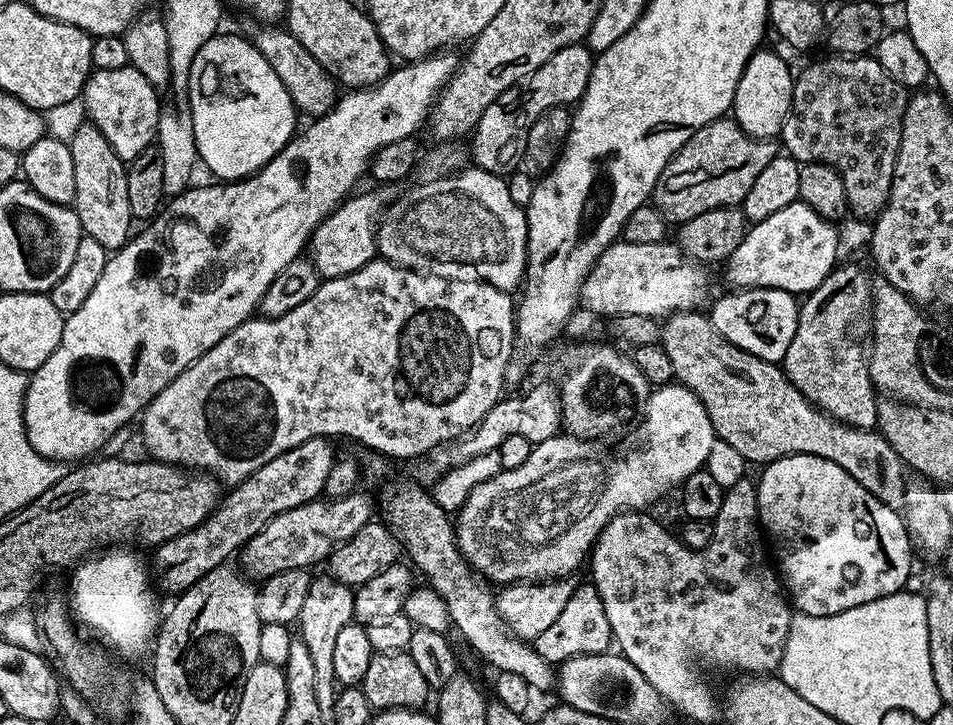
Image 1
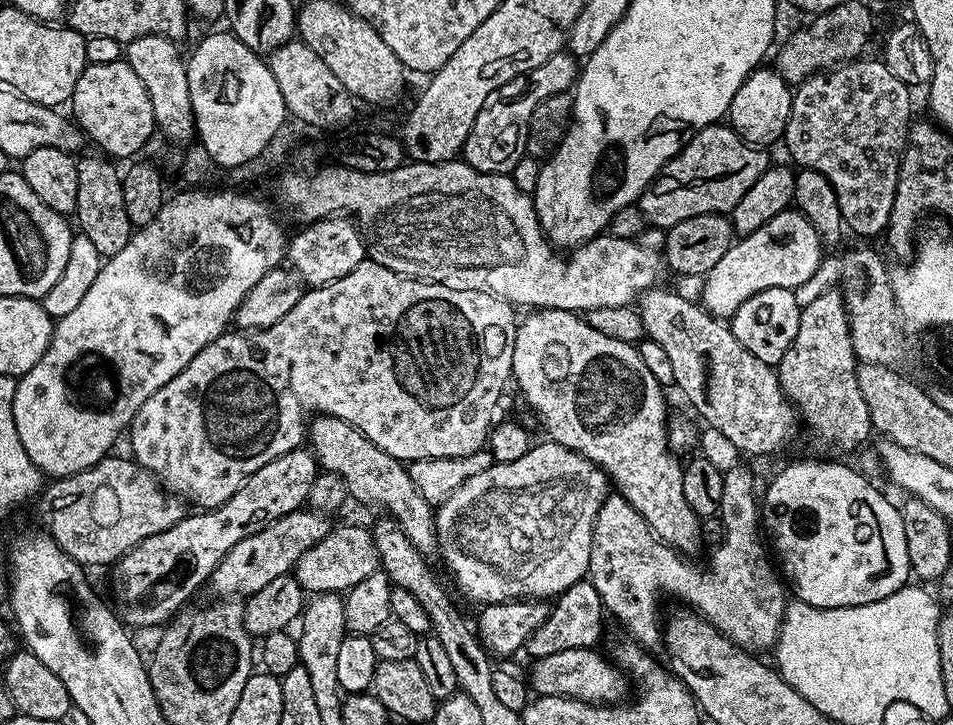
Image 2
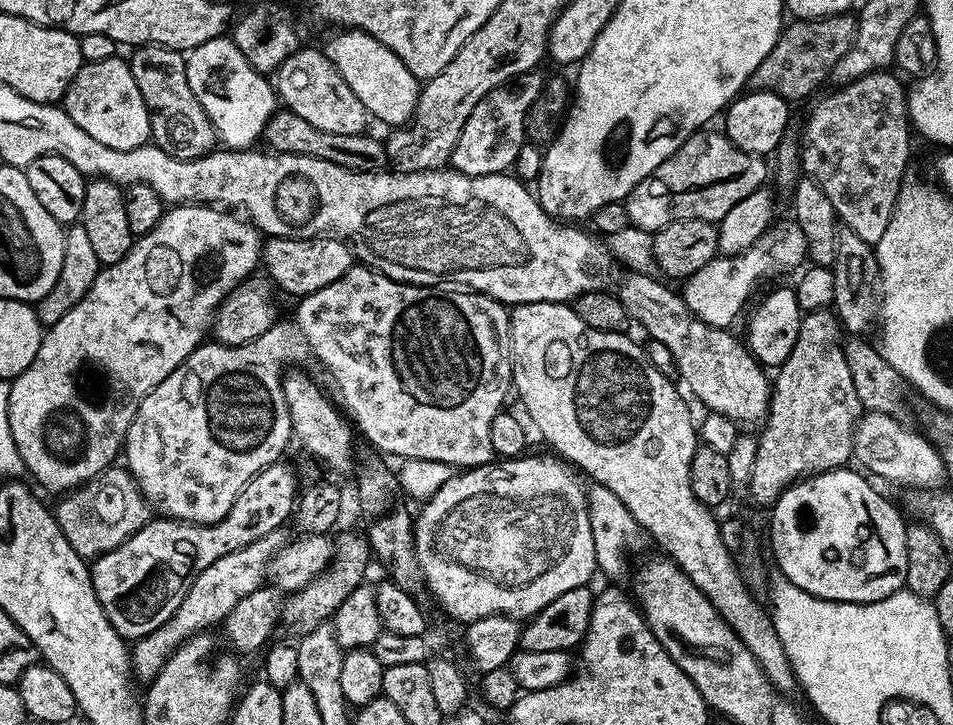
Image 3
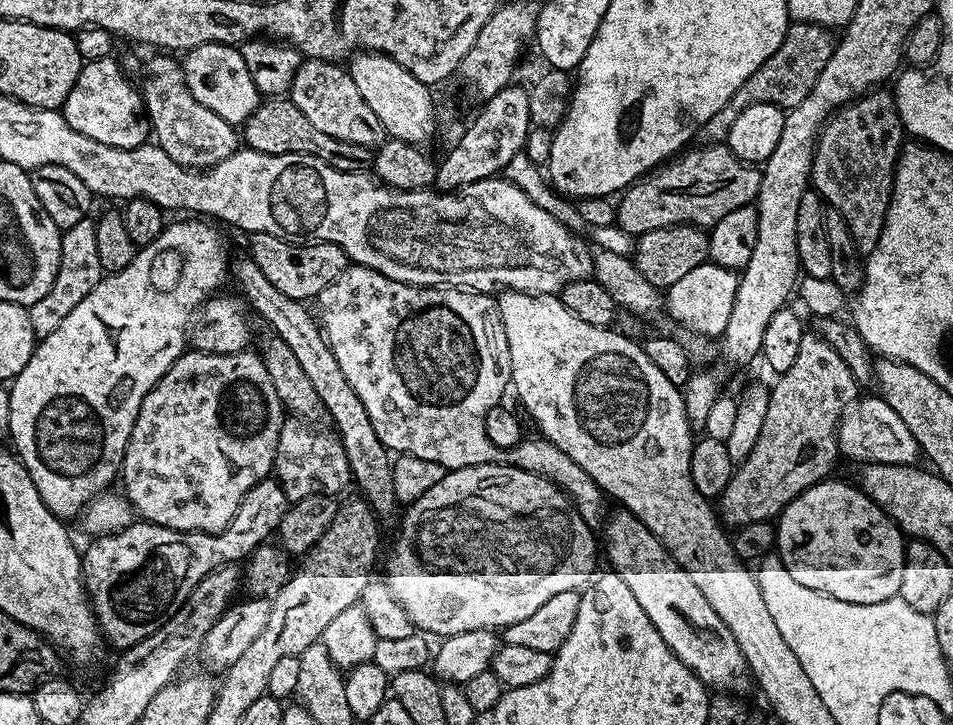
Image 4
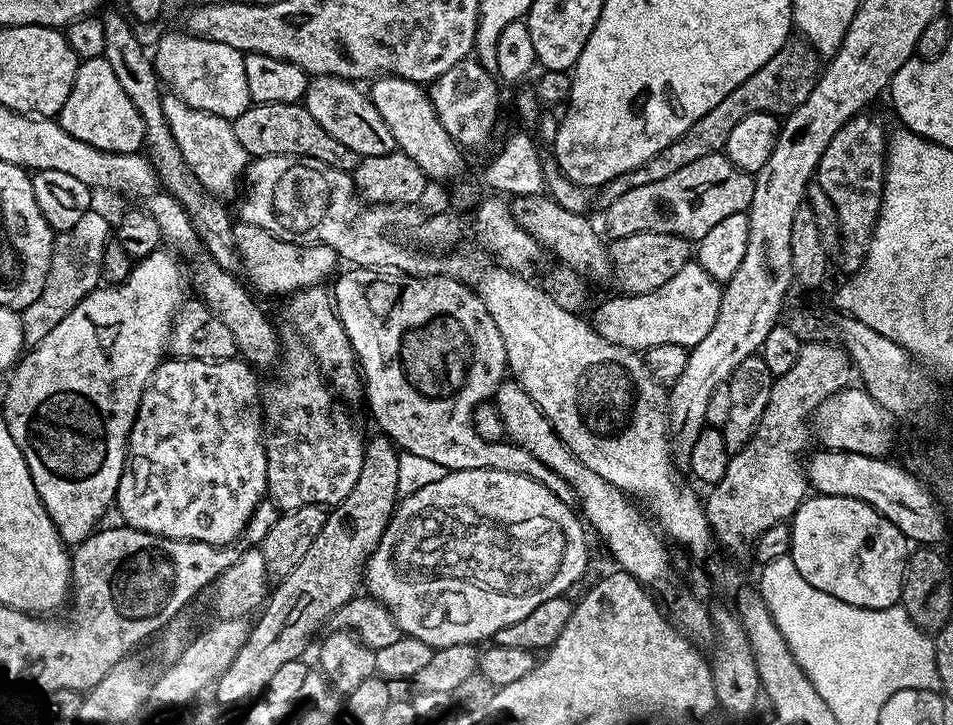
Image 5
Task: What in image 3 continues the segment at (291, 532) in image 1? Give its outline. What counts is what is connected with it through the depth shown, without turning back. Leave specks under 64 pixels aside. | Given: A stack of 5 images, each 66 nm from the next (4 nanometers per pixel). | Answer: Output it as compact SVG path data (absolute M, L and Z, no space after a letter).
M287 527L279 528L238 550L222 554L218 562L210 562L210 566L206 566L206 570L202 570L202 574L194 578L194 586L190 586L186 598L182 598L182 606L174 610L171 618L162 622L158 630L146 634L131 645L135 679L151 682L158 674L158 670L162 670L170 654L178 650L178 646L182 646L197 632L211 629L213 627L211 624L223 625L230 610L234 610L234 606L238 606L238 602L242 602L246 594L254 594L254 590L265 587L268 580L268 563L275 558L278 550L282 550L285 544L289 543L288 531Z

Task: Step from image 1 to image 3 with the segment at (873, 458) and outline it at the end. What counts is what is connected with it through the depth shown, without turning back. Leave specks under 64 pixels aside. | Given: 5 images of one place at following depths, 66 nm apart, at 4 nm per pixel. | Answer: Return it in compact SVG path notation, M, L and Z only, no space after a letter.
M629 271L628 277L620 284L618 295L622 306L626 306L629 317L636 320L649 333L651 339L662 342L674 354L674 362L680 371L679 379L688 383L688 388L705 404L708 412L717 412L726 418L730 418L737 426L743 424L763 425L768 418L768 404L772 401L772 384L770 376L767 376L765 369L759 360L752 355L747 343L740 340L726 328L715 328L706 322L702 322L684 304L683 295L679 291L671 292L669 285L663 279L656 276L647 276L644 273Z

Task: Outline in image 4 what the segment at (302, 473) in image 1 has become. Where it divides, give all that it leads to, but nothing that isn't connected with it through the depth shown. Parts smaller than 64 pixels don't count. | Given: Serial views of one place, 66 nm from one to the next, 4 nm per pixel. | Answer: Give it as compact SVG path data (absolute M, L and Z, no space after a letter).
M269 478L255 484L254 487L244 495L244 501L241 502L240 508L234 514L234 518L220 532L179 532L178 530L170 530L166 526L158 526L157 524L133 522L130 526L126 526L117 532L112 532L109 536L100 536L93 539L91 543L89 543L92 545L86 550L83 549L82 552L82 575L84 578L84 590L88 593L88 599L92 606L92 613L96 615L96 622L100 626L103 639L107 641L107 643L109 640L109 642L116 647L116 650L123 650L134 646L138 642L142 642L142 638L154 634L154 630L158 630L158 626L165 624L165 622L179 610L182 606L182 602L186 602L186 598L195 590L198 586L198 582L202 582L202 578L206 578L214 569L221 567L221 565L235 565L237 563L235 560L240 560L240 562L247 561L248 557L271 537L268 535L270 535L271 532L273 535L273 533L279 529L282 518L284 517L284 512L288 508L289 503L280 483L274 478Z

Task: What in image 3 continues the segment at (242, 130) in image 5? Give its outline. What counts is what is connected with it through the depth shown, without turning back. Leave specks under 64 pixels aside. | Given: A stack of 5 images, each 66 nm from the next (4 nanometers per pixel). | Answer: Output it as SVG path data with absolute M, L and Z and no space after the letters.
M278 110L268 119L262 140L263 143L268 143L267 147L276 154L289 152L295 156L318 158L326 162L334 162L334 166L342 166L346 170L355 172L381 171L387 165L388 154L383 141L370 135L367 131L349 135L326 133L315 126L310 126L305 119L292 112Z

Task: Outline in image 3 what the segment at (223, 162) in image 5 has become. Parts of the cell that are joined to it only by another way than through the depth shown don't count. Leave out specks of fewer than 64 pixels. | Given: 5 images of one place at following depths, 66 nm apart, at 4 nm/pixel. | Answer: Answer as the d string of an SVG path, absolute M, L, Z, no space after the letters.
M142 44L133 52L136 53L130 56L130 63L134 82L138 82L138 90L142 90L156 147L179 160L196 160L200 156L207 156L217 147L218 137L206 110L202 110L202 102L198 102L198 98L194 98L194 90L190 90L185 53L163 48L161 44Z

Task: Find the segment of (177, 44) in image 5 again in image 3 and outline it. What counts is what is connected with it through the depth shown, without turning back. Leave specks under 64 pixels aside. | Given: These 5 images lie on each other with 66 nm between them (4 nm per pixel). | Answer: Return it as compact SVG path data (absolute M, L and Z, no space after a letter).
M228 38L206 42L187 53L186 59L188 61L186 78L190 82L190 90L194 90L194 98L202 102L202 110L206 110L223 147L228 150L251 149L255 145L252 143L263 137L268 119L278 111L277 89L270 83L269 77L265 73L254 70L254 66L250 66L246 58L242 58L242 50L238 50L238 46Z

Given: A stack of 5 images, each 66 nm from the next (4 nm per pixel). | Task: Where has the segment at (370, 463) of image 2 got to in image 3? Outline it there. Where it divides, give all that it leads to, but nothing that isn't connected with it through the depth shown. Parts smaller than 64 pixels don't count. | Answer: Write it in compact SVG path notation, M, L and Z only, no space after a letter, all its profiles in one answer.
M288 370L285 371L283 378L286 406L290 410L295 443L300 443L314 459L321 460L326 467L333 468L336 472L350 471L352 451L356 448L358 436L349 417L335 403L332 405L328 401L327 394L306 373Z

